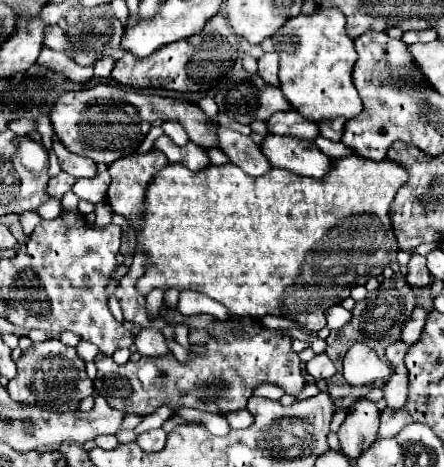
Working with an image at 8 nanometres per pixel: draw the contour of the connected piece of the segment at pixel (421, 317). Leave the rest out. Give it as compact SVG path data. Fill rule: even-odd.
M415 306L409 322L403 326L403 332L401 332L401 338L407 342L407 344L415 344L425 328L425 322L427 322L427 310L421 308L421 306Z

